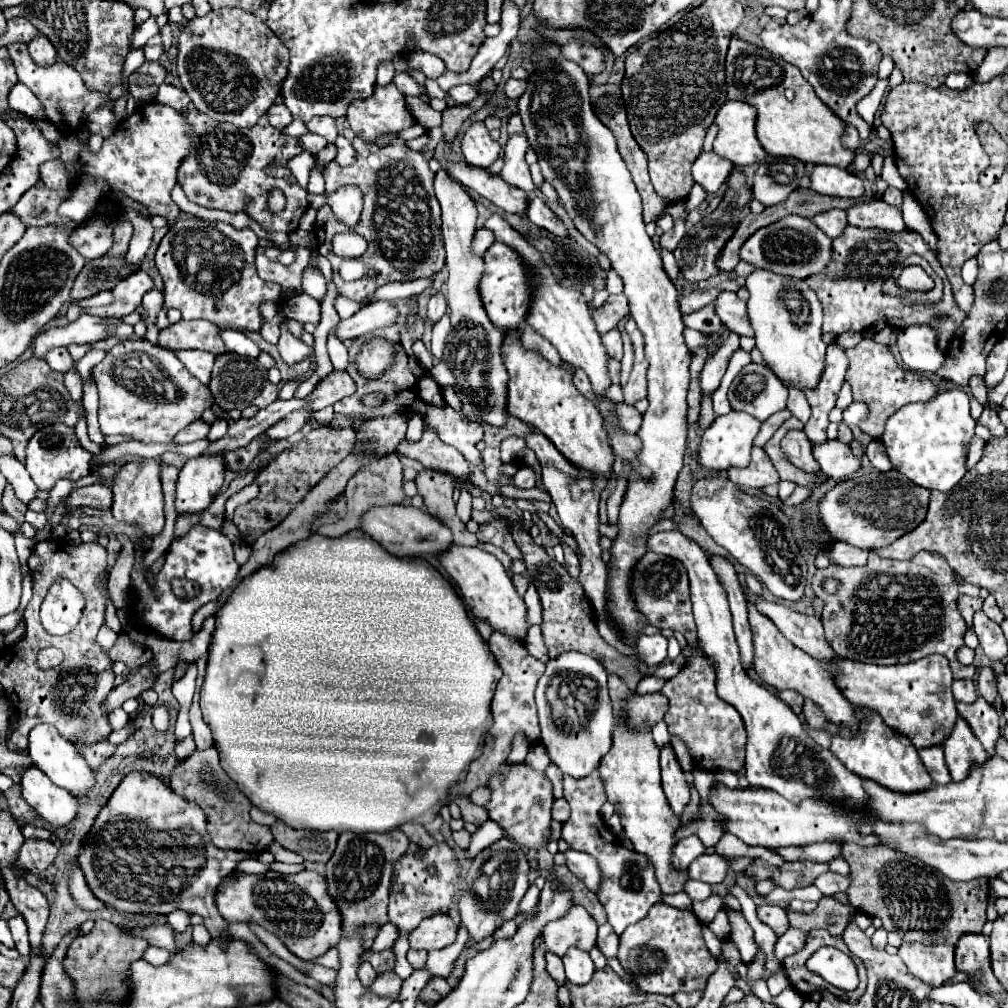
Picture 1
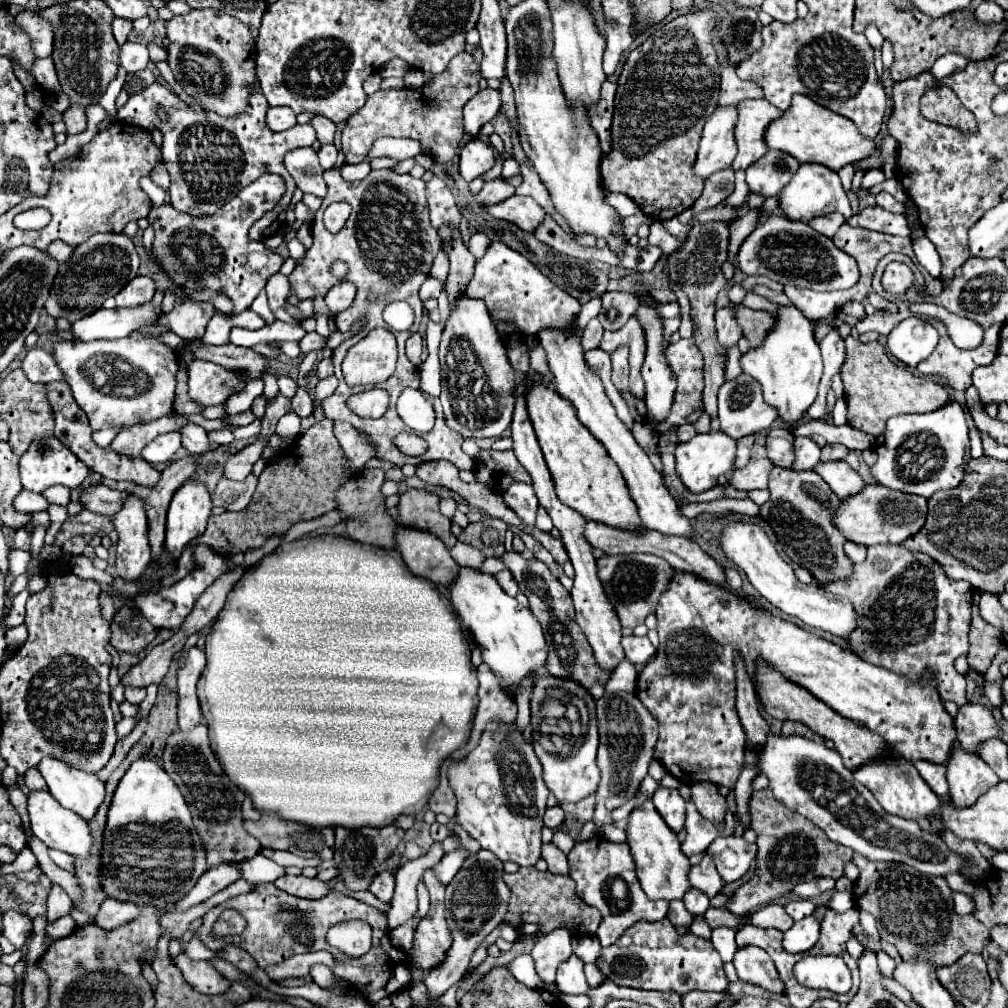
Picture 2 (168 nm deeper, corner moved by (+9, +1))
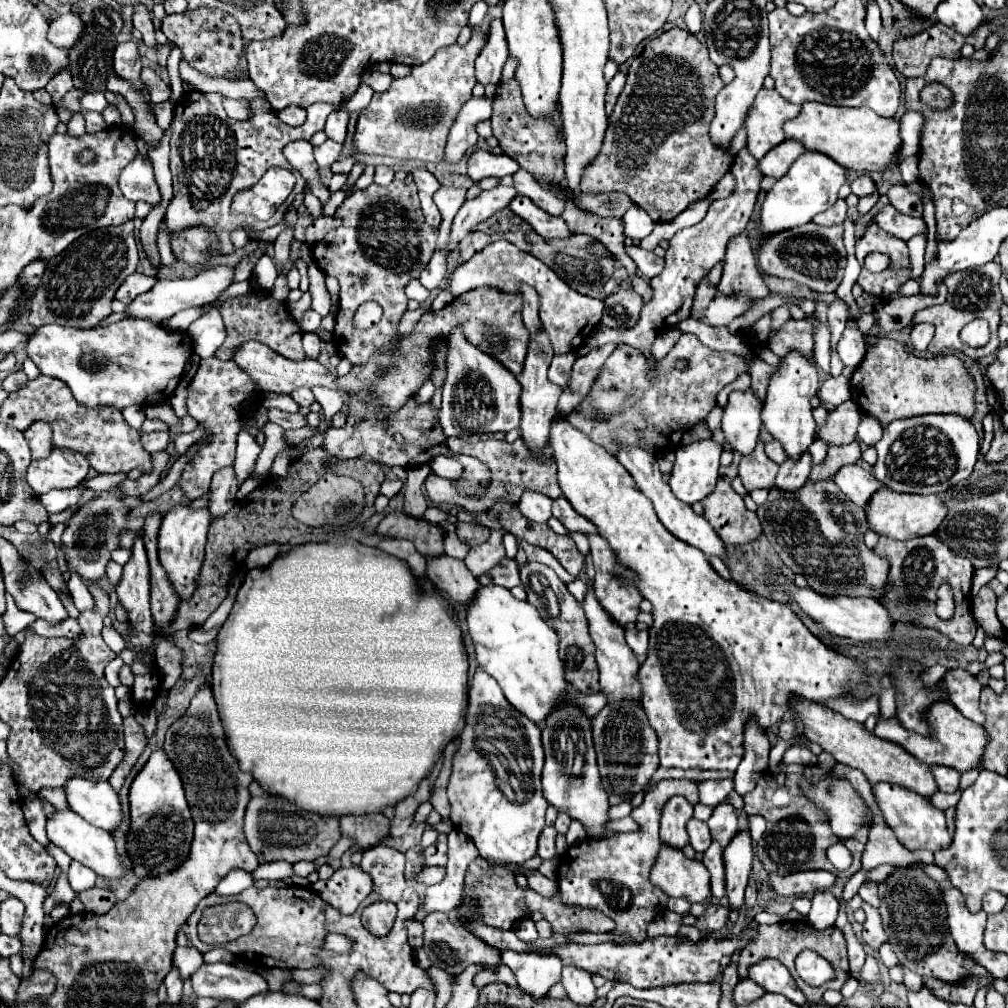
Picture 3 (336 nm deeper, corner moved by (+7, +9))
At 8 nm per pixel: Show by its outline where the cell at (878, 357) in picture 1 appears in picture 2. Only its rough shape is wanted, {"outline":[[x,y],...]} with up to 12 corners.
{"outline":[[845,339],[849,425],[873,437],[901,413],[953,397],[895,365],[879,341]]}

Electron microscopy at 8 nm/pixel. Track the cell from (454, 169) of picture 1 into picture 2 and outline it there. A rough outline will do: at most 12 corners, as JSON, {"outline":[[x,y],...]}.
{"outline":[[531,197],[487,207],[495,219],[535,233],[547,215]]}

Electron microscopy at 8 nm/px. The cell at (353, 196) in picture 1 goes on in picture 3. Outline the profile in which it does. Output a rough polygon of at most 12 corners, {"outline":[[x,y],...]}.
{"outline":[[285,145],[285,159],[303,175],[309,191],[325,203],[331,193],[321,181],[313,145]]}

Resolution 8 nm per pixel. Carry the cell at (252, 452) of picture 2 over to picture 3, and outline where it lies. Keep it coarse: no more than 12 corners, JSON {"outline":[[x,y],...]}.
{"outline":[[233,465],[213,475],[209,511],[213,517],[235,503]]}

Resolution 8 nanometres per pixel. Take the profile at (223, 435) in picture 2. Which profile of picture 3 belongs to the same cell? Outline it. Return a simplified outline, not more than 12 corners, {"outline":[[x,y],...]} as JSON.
{"outline":[[247,431],[237,435],[235,459],[239,485],[261,453]]}

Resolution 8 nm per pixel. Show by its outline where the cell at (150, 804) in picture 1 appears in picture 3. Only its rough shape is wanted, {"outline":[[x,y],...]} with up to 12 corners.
{"outline":[[165,751],[129,787],[135,877],[189,857],[193,819]]}

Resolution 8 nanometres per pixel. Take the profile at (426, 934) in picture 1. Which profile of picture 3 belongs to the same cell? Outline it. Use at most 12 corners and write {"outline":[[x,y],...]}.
{"outline":[[445,913],[423,919],[431,963],[461,973],[471,963],[495,969],[497,949]]}

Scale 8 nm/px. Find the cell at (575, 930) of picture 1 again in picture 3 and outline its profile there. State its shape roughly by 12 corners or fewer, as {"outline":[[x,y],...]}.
{"outline":[[501,951],[519,987],[545,997],[561,981],[563,961],[551,953]]}

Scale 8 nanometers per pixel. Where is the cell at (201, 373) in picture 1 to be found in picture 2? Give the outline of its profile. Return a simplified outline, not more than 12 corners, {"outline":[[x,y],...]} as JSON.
{"outline":[[201,359],[187,367],[189,397],[221,405],[245,387],[235,373]]}

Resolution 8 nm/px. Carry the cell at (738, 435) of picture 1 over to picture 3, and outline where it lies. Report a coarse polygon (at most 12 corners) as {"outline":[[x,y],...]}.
{"outline":[[713,439],[675,449],[669,485],[683,503],[713,491],[723,449]]}

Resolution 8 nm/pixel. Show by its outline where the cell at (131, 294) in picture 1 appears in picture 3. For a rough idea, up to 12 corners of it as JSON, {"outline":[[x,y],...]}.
{"outline":[[133,273],[117,289],[115,299],[131,303],[159,279]]}

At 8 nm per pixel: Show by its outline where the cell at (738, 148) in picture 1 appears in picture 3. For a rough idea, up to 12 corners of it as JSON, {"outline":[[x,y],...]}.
{"outline":[[761,89],[745,123],[749,153],[761,159],[785,141],[781,127],[799,105]]}

